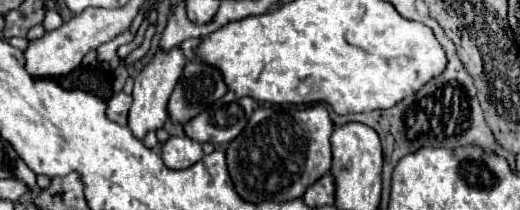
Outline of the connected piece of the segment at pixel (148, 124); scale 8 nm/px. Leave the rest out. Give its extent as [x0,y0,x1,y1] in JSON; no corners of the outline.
[128,46,186,138]

